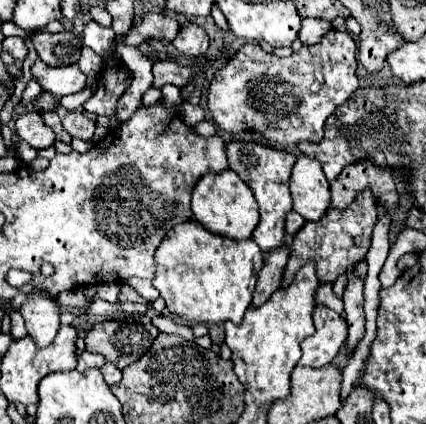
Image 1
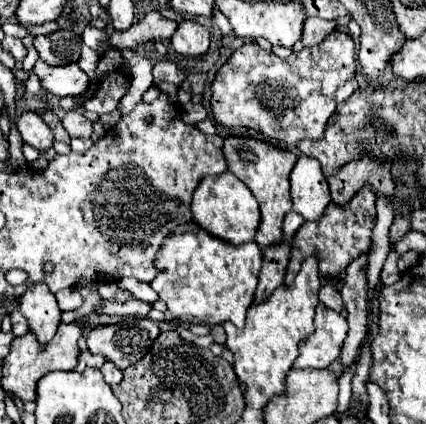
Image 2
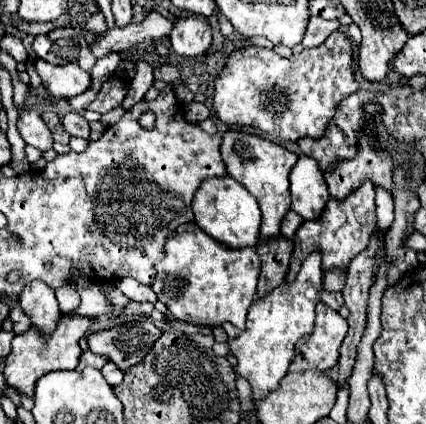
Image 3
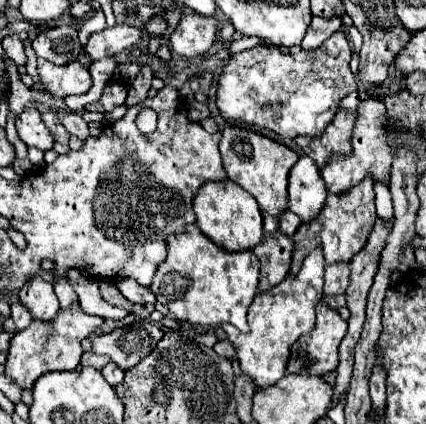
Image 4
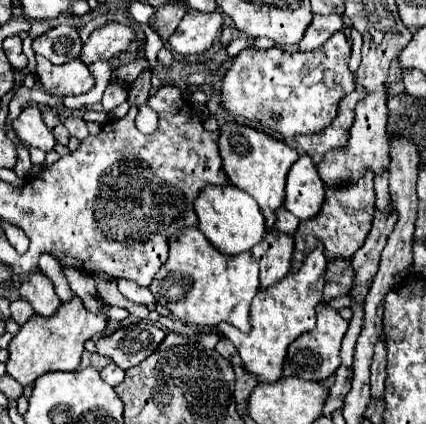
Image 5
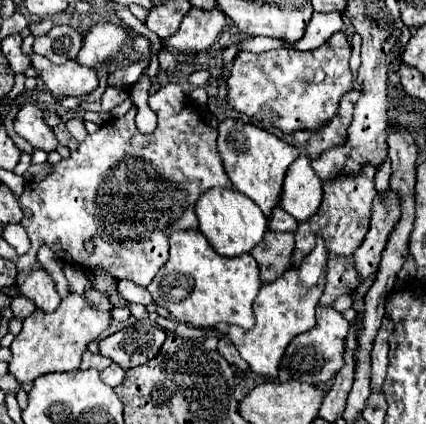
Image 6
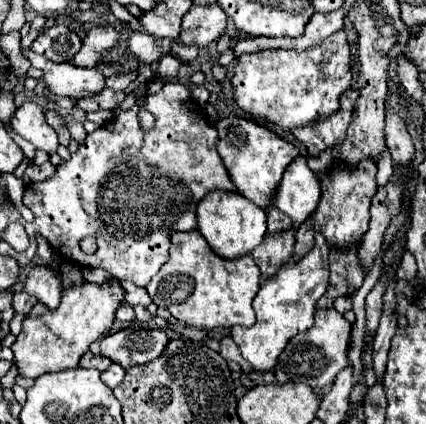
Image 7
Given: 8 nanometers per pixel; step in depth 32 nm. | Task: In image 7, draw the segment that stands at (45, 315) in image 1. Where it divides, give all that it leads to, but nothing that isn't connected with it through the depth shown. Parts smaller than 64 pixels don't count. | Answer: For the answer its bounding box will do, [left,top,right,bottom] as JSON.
[24,266,60,310]

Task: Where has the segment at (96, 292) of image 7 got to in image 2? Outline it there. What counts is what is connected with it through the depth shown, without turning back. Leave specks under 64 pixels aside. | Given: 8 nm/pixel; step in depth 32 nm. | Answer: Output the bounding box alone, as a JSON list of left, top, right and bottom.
[2,322,82,402]

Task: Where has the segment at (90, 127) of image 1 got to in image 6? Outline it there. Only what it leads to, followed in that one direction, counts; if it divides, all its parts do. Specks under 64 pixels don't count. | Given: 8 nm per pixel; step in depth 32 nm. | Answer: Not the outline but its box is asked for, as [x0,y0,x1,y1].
[66,118,86,142]

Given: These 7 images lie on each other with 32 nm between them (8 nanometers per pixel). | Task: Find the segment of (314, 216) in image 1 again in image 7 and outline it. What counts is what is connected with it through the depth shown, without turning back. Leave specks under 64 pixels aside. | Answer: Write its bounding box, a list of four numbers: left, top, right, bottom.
[274,156,320,226]

